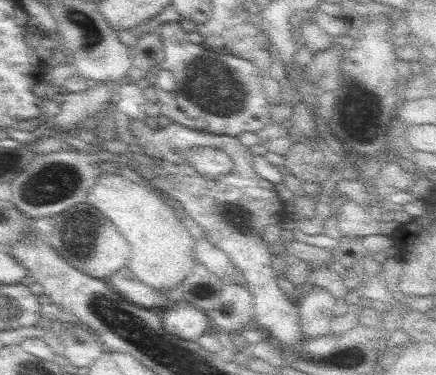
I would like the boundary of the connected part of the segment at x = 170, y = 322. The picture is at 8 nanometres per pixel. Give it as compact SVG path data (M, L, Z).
M180 301L163 317L164 330L187 341L198 341L204 333L214 331L207 312L201 307Z

